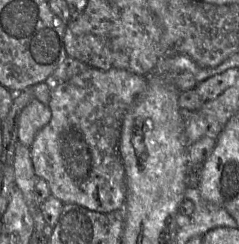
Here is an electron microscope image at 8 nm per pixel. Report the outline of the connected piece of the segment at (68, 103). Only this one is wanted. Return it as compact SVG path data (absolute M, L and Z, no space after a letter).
M90 67L63 83L51 83L50 122L35 136L30 152L36 175L44 179L53 196L64 204L77 204L91 211L122 211L126 200L125 167L120 155L124 118L148 88L148 77L125 69L103 71Z

